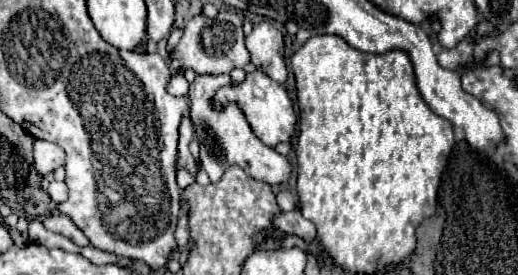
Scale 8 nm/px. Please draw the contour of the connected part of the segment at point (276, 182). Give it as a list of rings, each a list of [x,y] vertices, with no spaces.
[[[227,74],[223,76],[197,76],[195,82],[189,88],[189,98],[191,98],[191,120],[195,126],[195,136],[201,144],[201,162],[205,172],[209,174],[211,182],[217,182],[223,174],[225,168],[237,164],[241,166],[251,178],[267,182],[271,186],[281,186],[287,184],[291,178],[291,164],[285,156],[275,152],[273,148],[265,146],[251,130],[247,124],[243,112],[231,104],[223,110],[211,108],[211,98],[215,96],[215,90],[221,86],[231,84],[231,78]]]

